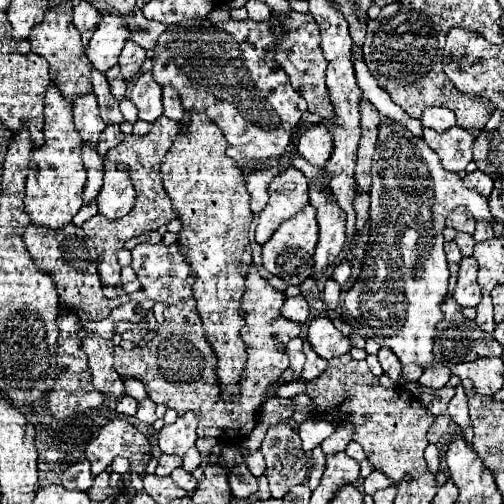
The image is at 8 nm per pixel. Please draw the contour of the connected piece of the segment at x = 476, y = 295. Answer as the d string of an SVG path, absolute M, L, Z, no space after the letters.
M465 257L461 261L461 269L459 269L459 279L457 279L457 287L453 291L455 301L461 307L475 307L481 301L481 291L477 285L477 263L473 257Z

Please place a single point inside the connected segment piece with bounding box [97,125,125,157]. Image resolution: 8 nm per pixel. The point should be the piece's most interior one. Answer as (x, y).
(112, 136)

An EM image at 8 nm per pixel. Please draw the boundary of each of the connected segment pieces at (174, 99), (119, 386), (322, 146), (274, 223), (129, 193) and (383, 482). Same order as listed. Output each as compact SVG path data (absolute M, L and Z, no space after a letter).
M163 87L163 109L165 109L165 117L169 117L177 123L183 121L185 109L183 109L181 99L173 87Z
M83 331L83 351L89 357L89 369L93 375L93 387L105 397L117 399L123 395L123 381L113 369L113 341L105 341L93 333Z
M319 121L311 129L307 129L299 139L299 153L315 167L325 167L327 159L333 153L333 137L331 131Z
M289 167L277 177L273 177L267 191L269 191L269 203L265 211L259 215L255 231L255 239L261 245L271 239L271 235L279 229L283 221L291 219L295 213L299 213L303 207L309 205L307 179L295 167Z
M105 159L105 183L97 197L99 213L107 219L125 217L135 205L135 187L129 177L129 167Z
M373 471L373 473L365 479L365 493L367 493L367 495L373 495L375 491L385 489L385 487L389 487L389 479L387 479L387 475L383 475L381 471Z

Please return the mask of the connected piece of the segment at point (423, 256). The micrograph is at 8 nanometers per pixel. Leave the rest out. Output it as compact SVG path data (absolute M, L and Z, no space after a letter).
M383 117L379 123L371 177L373 183L369 191L369 243L365 249L361 273L353 287L345 291L343 305L355 317L363 335L371 337L381 347L389 347L403 365L415 363L427 367L433 363L433 335L435 325L443 319L441 303L447 297L449 281L449 269L443 251L445 219L455 207L466 207L477 221L495 223L495 219L489 215L487 199L483 199L475 189L465 187L457 173L443 171L439 157L435 155L435 151L431 151L423 137L415 137L403 123L391 121L387 117Z

